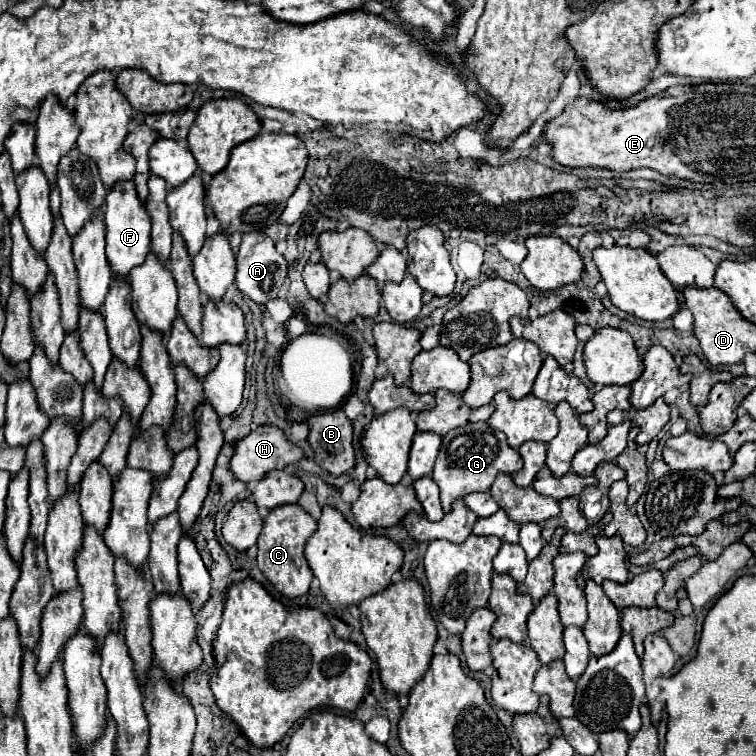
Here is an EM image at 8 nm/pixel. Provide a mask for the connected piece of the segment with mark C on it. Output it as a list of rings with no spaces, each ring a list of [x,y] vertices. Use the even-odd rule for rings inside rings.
[[[284,504],[282,508],[274,508],[264,520],[262,534],[256,542],[258,568],[274,584],[274,588],[286,598],[304,596],[310,588],[312,570],[308,566],[308,560],[304,558],[304,544],[314,534],[314,530],[316,530],[316,520],[298,504]]]

